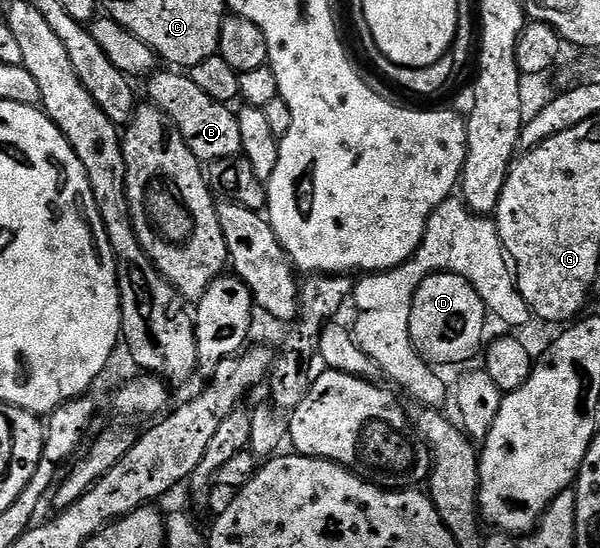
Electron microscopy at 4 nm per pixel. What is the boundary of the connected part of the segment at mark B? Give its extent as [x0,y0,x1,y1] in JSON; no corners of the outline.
[148,71,242,163]

